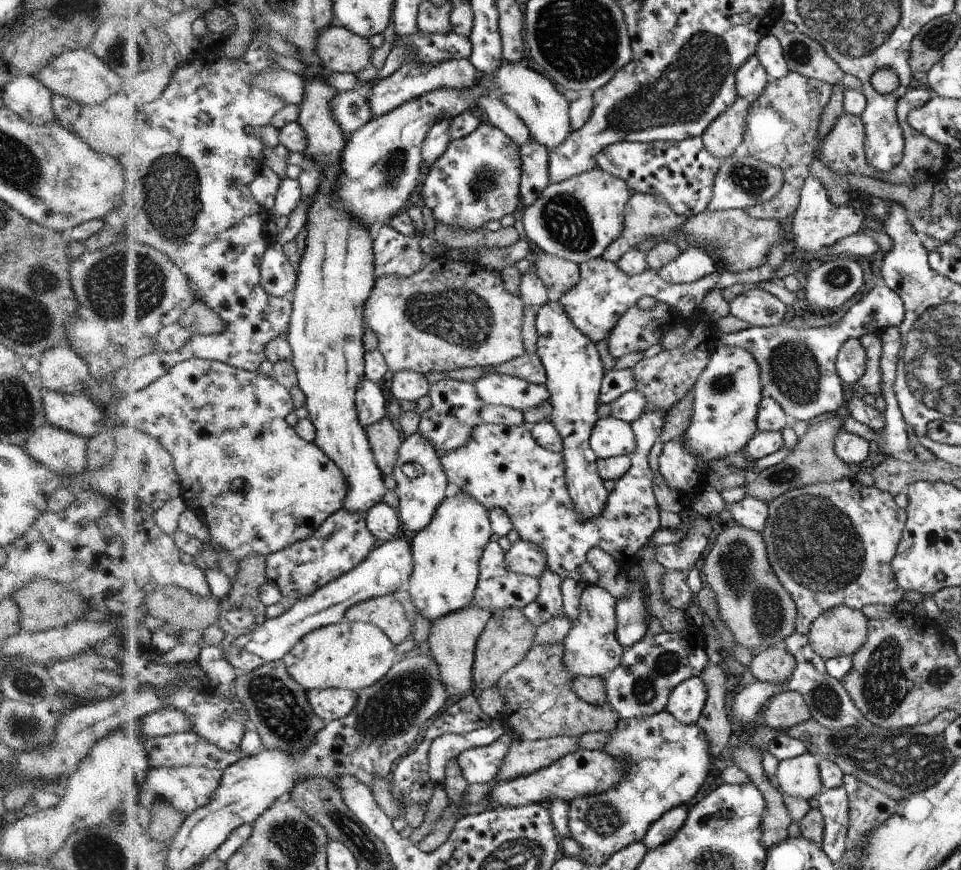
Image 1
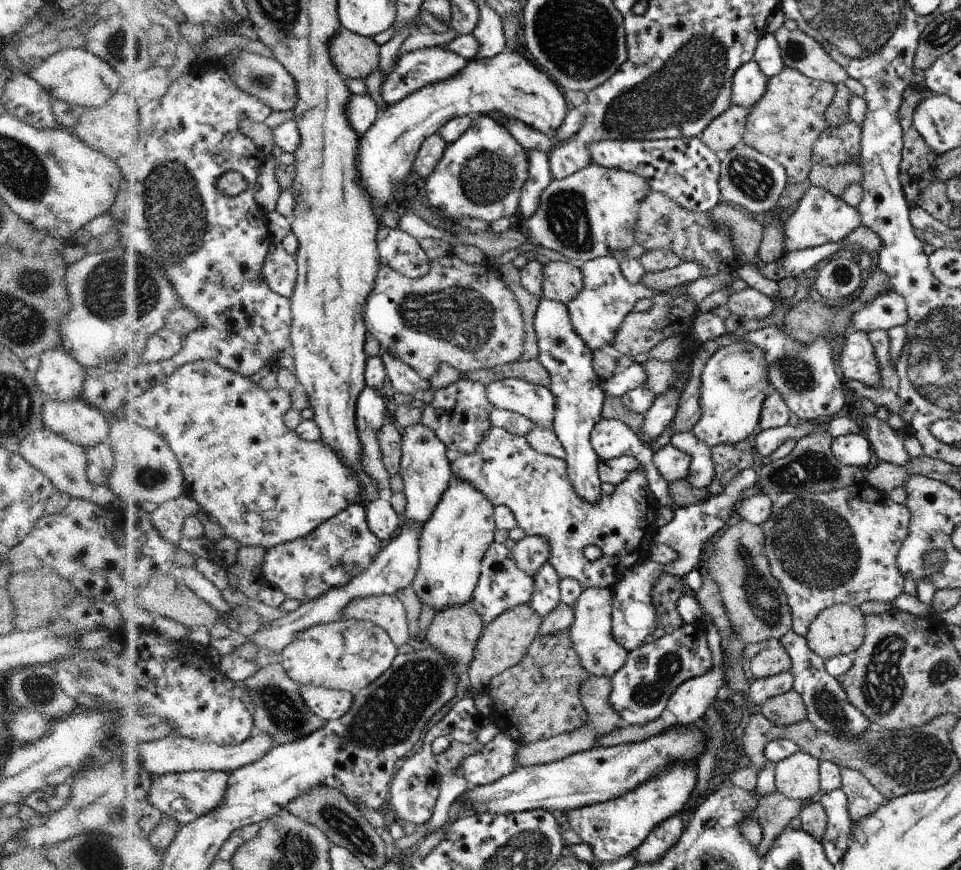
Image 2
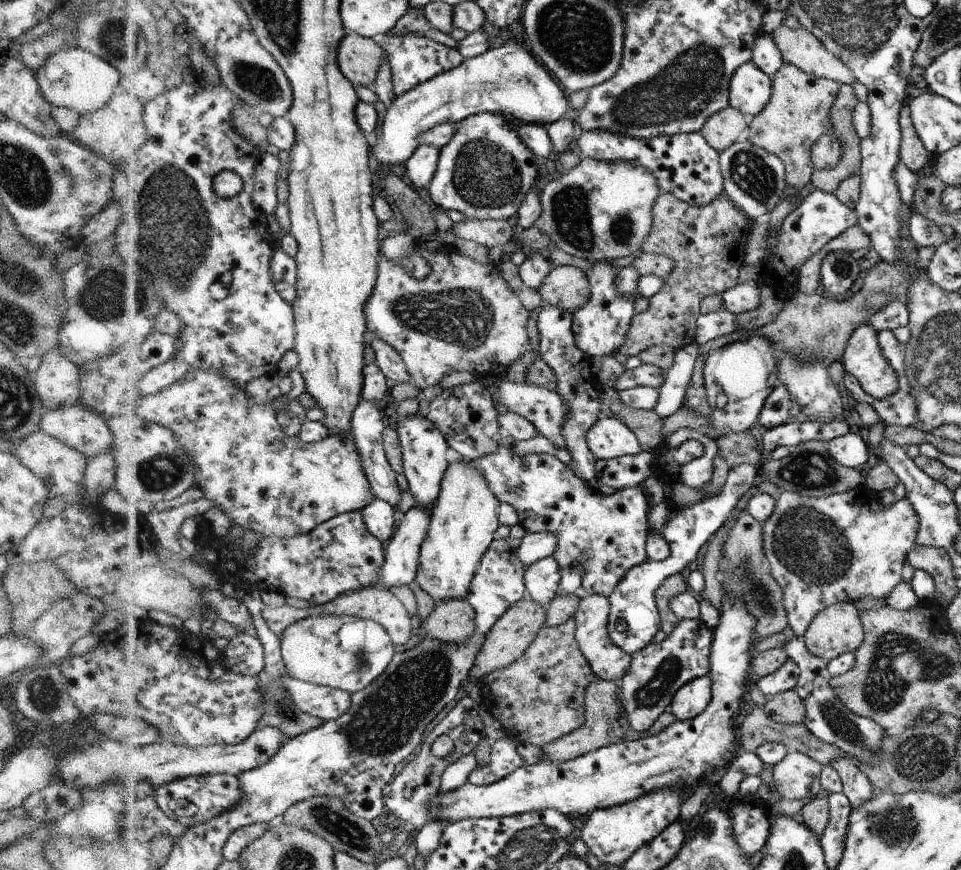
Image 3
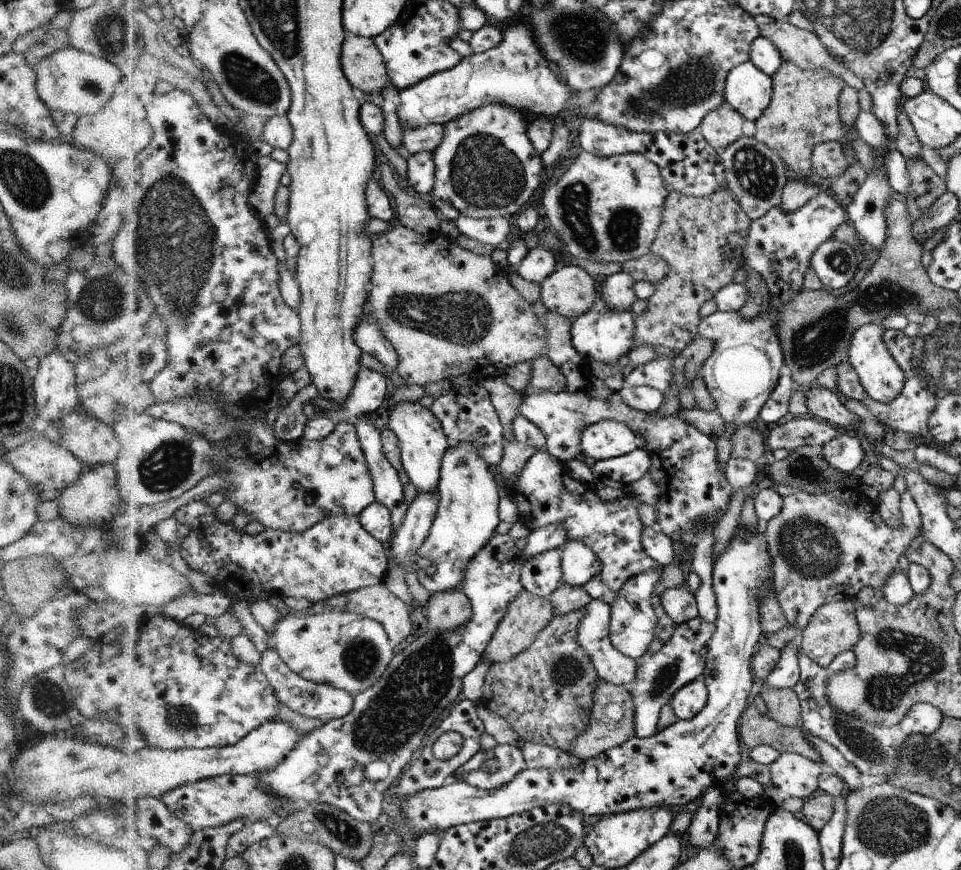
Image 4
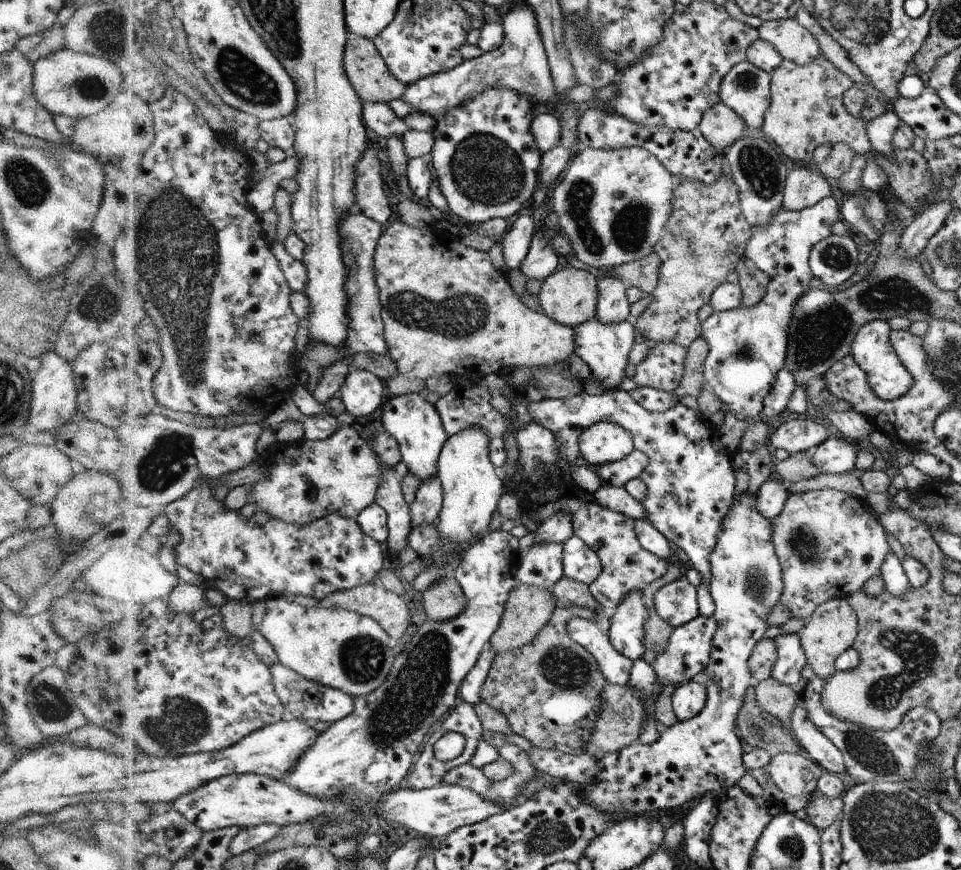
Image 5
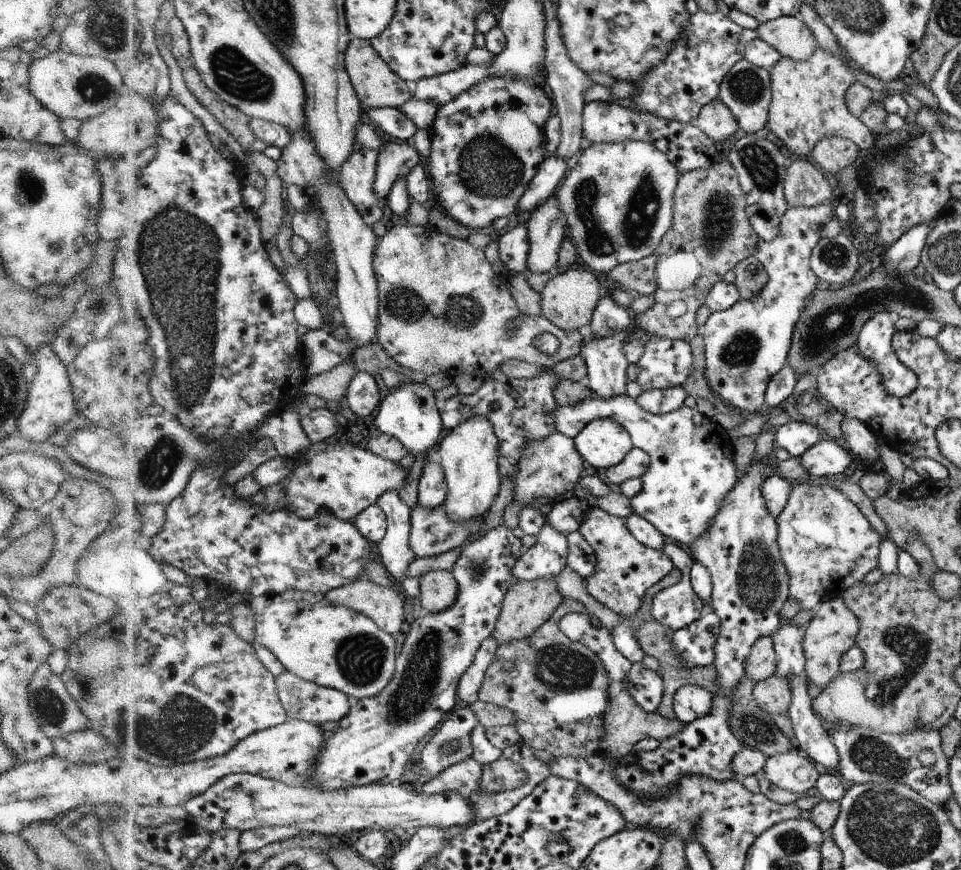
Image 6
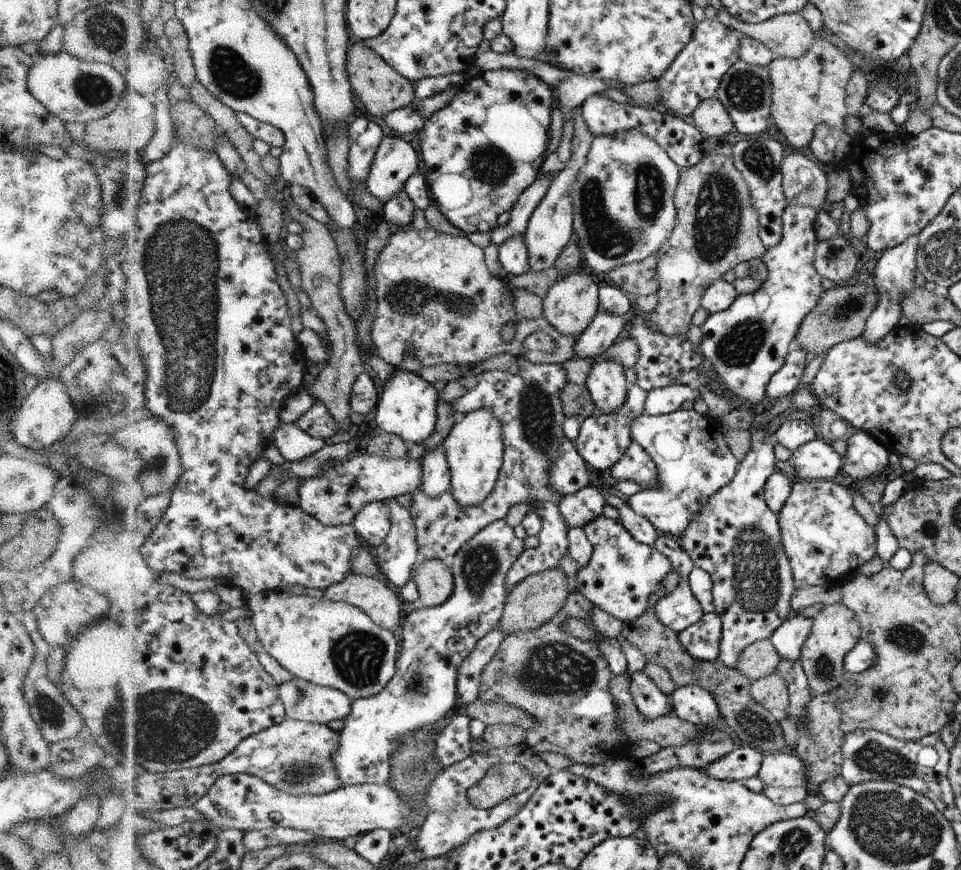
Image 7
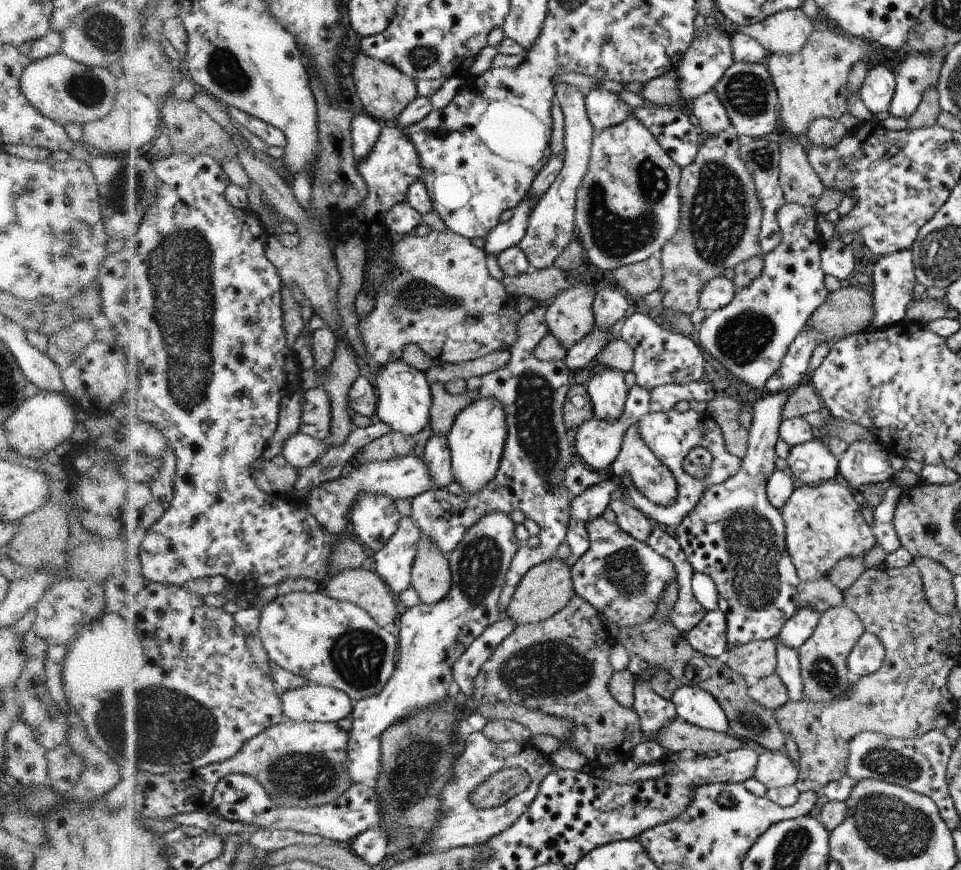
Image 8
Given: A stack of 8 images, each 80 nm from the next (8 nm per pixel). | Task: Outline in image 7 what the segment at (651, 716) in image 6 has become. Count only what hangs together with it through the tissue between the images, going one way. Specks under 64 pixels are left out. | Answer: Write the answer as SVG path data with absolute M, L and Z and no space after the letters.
M624 671L622 674L613 678L611 690L615 701L617 702L618 710L621 712L621 717L625 720L625 729L627 730L627 740L633 744L640 739L648 739L664 747L683 747L687 743L693 743L703 738L703 730L701 726L696 726L694 723L682 720L678 715L672 714L668 716L658 717L654 720L647 721L642 718L635 705L633 696L630 692L631 678L630 674Z

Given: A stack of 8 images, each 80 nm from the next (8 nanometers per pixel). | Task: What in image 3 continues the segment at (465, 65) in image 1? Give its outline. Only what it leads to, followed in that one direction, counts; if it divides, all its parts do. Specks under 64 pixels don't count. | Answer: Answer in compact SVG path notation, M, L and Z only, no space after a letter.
M384 33L377 37L376 41L388 57L394 92L397 96L413 89L416 85L429 81L437 74L456 68L462 62L462 53L458 49L437 43L428 37L421 37L416 33L406 33L400 36Z

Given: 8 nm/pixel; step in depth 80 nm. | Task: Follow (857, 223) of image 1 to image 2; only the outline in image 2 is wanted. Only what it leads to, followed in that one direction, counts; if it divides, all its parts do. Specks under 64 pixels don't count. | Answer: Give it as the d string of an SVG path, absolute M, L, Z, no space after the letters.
M811 186L805 196L802 197L797 212L785 219L783 227L784 253L791 250L804 250L805 248L822 246L826 242L838 242L860 225L861 211L848 205L837 195L830 194L830 191L824 190L822 187Z

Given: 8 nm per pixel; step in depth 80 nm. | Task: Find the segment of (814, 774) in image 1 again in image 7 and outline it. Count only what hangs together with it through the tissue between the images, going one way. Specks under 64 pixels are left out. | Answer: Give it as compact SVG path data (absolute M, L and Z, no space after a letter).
M793 750L766 754L757 774L766 787L804 787L807 781L807 769Z

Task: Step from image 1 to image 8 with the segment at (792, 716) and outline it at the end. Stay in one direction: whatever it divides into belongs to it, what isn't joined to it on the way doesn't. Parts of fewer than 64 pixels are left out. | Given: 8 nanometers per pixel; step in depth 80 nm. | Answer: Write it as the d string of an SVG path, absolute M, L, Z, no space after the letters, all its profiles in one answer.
M776 672L761 678L756 685L748 687L747 691L752 700L772 711L780 709L789 700L789 691Z

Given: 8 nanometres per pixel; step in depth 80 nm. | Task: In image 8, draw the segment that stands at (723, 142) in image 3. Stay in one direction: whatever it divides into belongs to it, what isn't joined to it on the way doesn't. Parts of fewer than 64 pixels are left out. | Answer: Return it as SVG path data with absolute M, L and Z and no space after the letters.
M715 90L693 101L692 114L696 117L700 131L708 132L709 136L724 132L732 124Z

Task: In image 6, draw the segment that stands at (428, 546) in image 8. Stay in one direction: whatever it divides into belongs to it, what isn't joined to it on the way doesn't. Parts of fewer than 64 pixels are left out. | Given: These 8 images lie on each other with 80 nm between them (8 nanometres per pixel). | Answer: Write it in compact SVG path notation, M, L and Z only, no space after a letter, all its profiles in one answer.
M438 568L420 575L421 584L415 607L421 613L440 613L449 609L457 600L459 586L452 571Z

